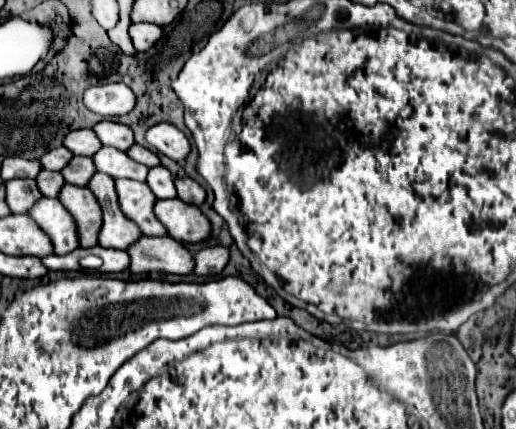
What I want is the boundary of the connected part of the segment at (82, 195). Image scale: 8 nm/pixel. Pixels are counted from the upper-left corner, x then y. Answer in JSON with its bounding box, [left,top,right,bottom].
[60,184,102,248]

